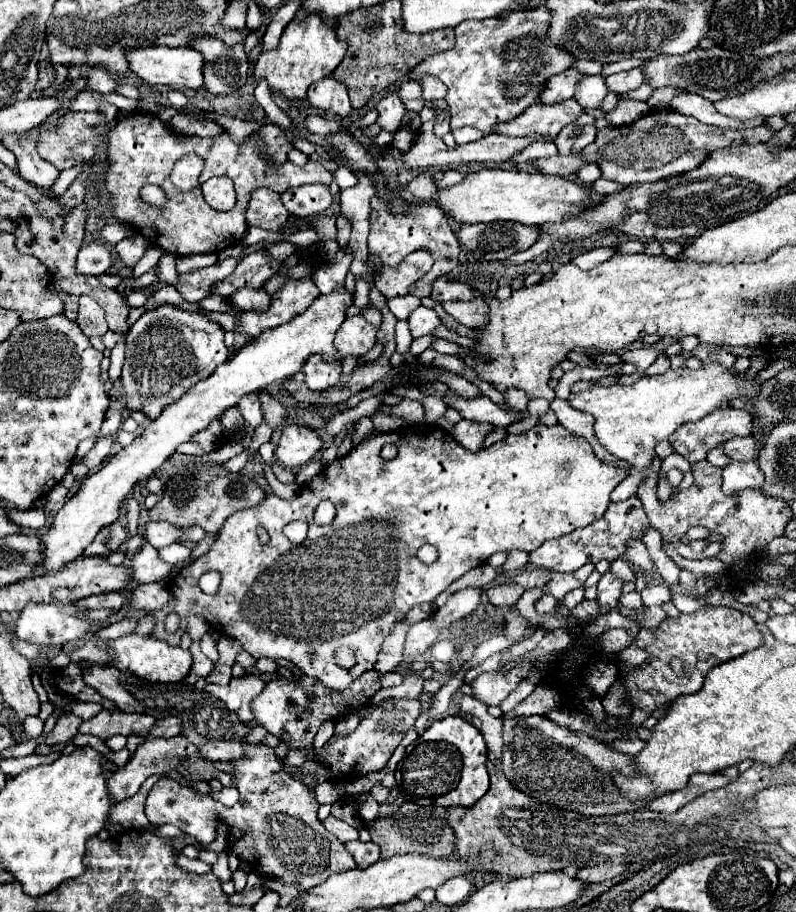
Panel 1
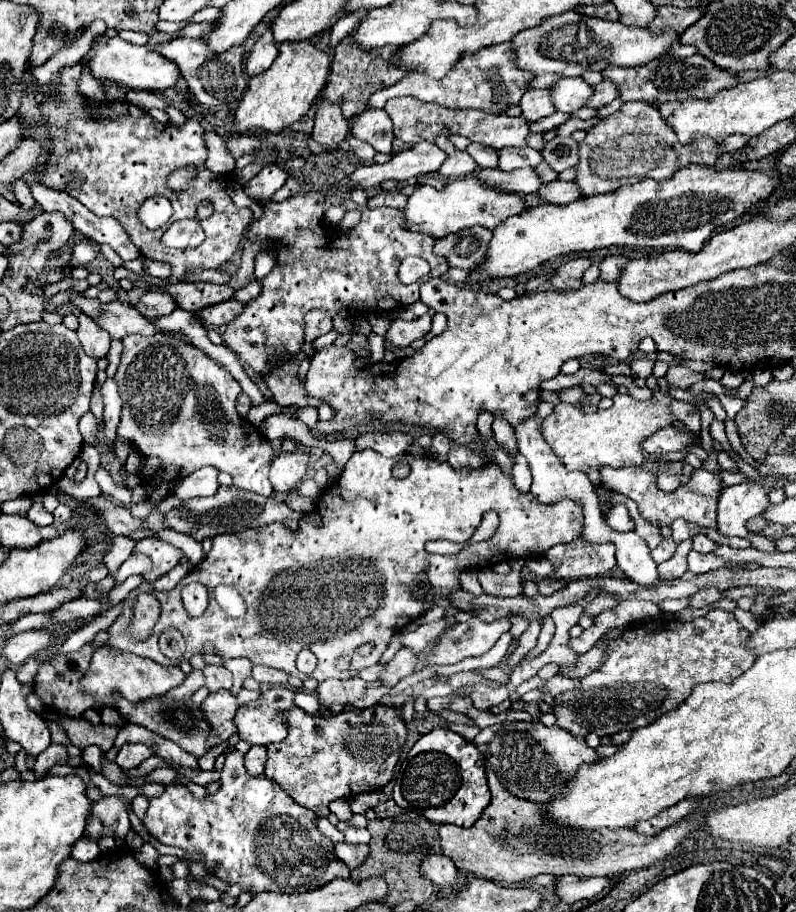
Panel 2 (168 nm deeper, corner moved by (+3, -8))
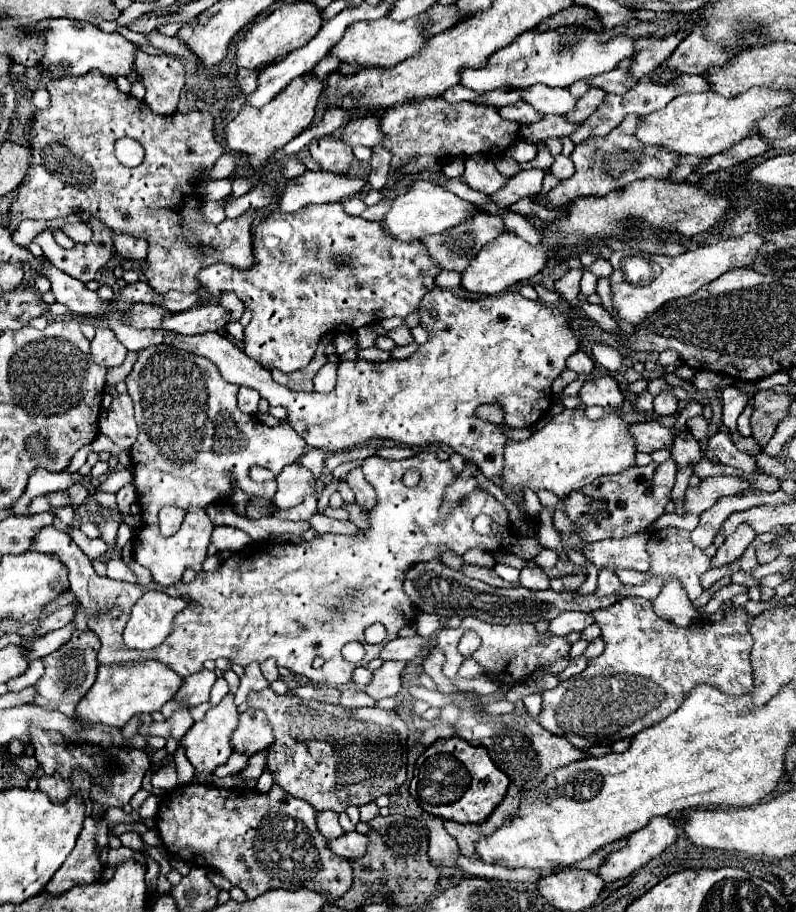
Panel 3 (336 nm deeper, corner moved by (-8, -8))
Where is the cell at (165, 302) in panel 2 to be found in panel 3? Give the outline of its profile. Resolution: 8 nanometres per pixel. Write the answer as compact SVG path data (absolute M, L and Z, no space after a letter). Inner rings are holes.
M139 302L137 306L131 306L131 312L127 316L127 322L137 328L159 328L161 322L171 314L169 310L161 310L161 306L149 306Z

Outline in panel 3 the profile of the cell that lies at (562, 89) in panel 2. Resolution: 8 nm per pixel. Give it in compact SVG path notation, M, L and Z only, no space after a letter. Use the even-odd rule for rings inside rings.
M531 86L525 90L523 100L541 114L567 114L577 104L577 98L569 92L569 88L551 86Z

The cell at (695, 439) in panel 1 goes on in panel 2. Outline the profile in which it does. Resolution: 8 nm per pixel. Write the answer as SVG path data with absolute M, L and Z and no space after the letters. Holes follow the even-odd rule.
M674 426L660 428L652 436L648 436L640 446L648 454L670 454L684 452L686 444L692 444L692 434L688 430L676 430Z

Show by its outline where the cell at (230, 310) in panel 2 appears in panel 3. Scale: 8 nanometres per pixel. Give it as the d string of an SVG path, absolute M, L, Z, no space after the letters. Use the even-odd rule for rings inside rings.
M201 304L191 310L183 310L171 314L161 324L163 330L177 332L177 334L201 334L201 332L217 332L229 322L229 312L219 304Z

